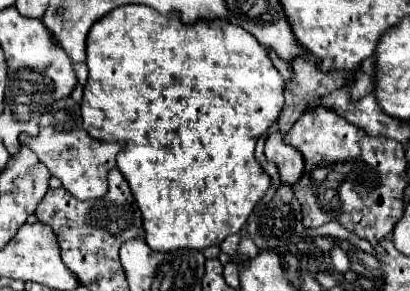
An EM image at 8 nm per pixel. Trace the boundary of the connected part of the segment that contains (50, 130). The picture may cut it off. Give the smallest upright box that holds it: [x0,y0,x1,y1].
[20,97,122,201]

